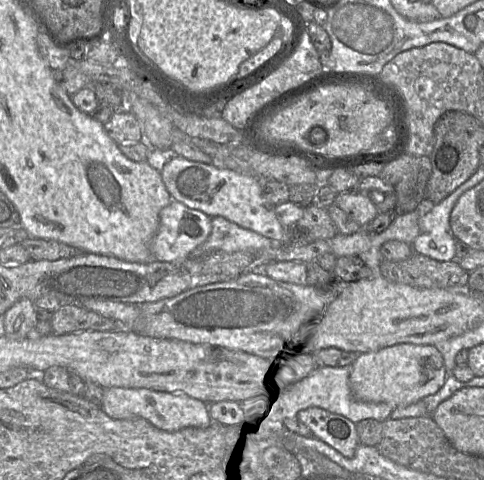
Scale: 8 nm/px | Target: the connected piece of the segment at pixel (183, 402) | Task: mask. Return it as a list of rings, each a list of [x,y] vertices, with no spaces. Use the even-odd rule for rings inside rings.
[[[104,388],[101,408],[112,419],[142,418],[165,432],[174,432],[187,427],[207,428],[212,424],[208,404],[184,393],[146,388]]]

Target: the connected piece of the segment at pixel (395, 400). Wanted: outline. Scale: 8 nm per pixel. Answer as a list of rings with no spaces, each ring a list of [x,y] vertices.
[[[397,344],[360,354],[351,366],[349,383],[360,401],[404,407],[436,394],[447,376],[443,355],[435,345]]]

